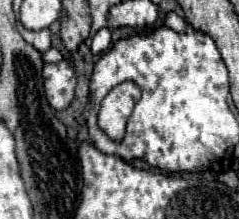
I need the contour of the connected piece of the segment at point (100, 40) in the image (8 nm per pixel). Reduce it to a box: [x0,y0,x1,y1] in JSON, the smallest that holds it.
[91,28,111,56]

